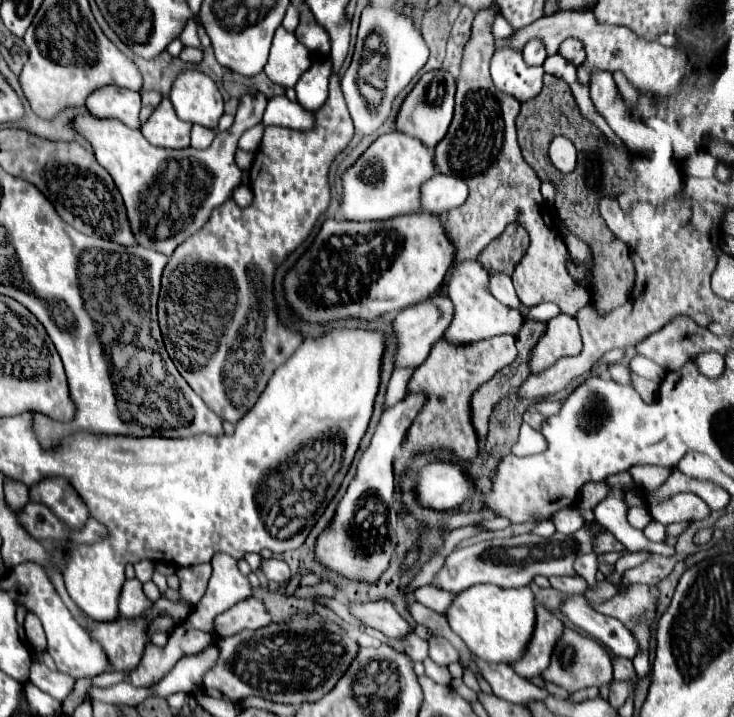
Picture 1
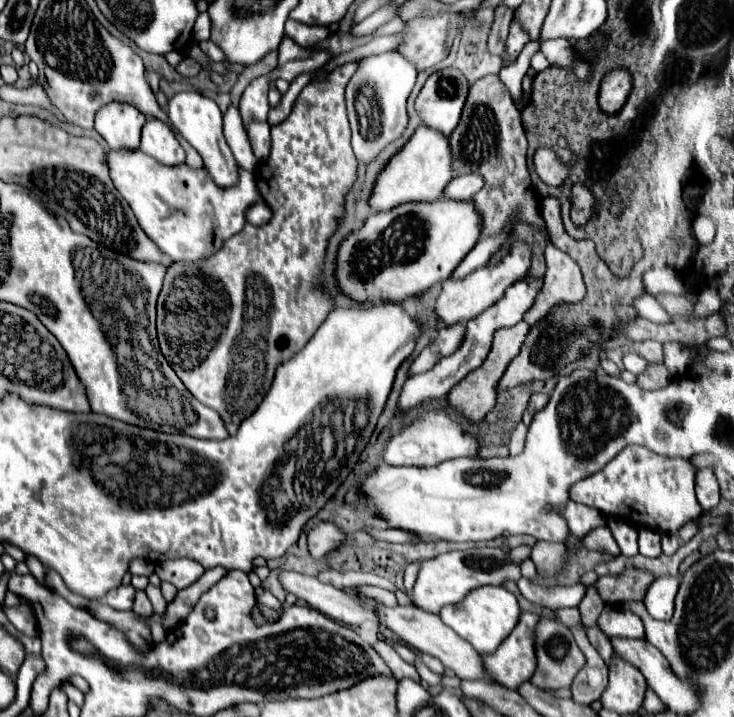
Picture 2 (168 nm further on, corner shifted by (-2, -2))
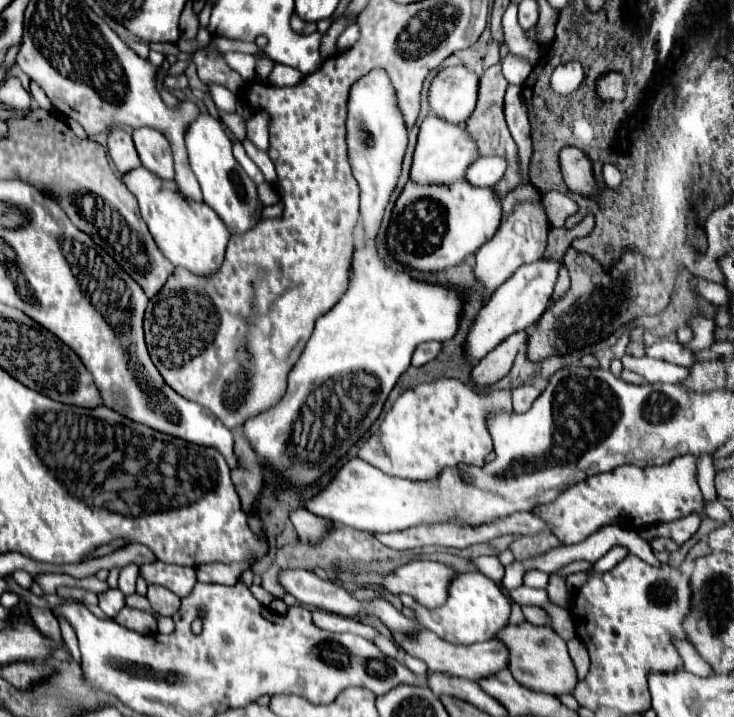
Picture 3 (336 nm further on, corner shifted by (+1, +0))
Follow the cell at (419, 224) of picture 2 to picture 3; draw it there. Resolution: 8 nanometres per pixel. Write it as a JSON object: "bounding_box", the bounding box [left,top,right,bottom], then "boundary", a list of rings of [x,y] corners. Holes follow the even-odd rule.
{"bounding_box":[386,180,500,272],"boundary":[[[466,180],[452,186],[418,186],[408,182],[392,208],[386,248],[402,266],[420,272],[444,272],[474,254],[496,234],[500,214],[500,200],[490,188],[476,188]]]}

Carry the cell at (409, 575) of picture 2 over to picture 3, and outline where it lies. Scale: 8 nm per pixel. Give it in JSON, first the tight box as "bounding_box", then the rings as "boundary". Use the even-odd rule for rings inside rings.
{"bounding_box":[400,574,510,644],"boundary":[[[484,574],[456,576],[456,580],[452,580],[450,584],[448,600],[440,608],[426,610],[418,606],[412,600],[412,596],[406,596],[406,594],[400,594],[400,600],[404,606],[410,606],[416,610],[416,620],[424,628],[436,632],[440,638],[452,644],[474,644],[474,642],[492,640],[508,624],[508,618],[510,618],[510,600],[500,590],[500,586],[494,584],[490,578],[486,578]]]}

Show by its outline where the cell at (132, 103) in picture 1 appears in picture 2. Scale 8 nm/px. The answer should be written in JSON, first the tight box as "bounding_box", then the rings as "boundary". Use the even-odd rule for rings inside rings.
{"bounding_box":[95,104,145,150],"boundary":[[[107,104],[95,116],[95,130],[111,150],[137,150],[145,116],[131,104]]]}

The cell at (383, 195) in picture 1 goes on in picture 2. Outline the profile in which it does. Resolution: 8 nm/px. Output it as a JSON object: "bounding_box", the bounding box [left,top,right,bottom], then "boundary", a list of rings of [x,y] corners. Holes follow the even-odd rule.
{"bounding_box":[371,124,453,212],"boundary":[[[421,124],[413,138],[403,146],[399,154],[395,154],[385,170],[379,174],[375,190],[371,194],[371,208],[375,212],[385,212],[405,202],[419,202],[419,200],[439,200],[443,196],[445,186],[453,178],[453,156],[449,148],[449,138],[425,124]]]}

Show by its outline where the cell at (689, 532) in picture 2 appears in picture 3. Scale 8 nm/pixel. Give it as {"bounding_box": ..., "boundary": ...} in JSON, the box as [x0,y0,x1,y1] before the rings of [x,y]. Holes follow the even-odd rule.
{"bounding_box":[698,454,716,502],"boundary":[[[702,454],[698,456],[698,484],[704,496],[704,502],[716,500],[716,490],[714,490],[714,458],[712,454]]]}

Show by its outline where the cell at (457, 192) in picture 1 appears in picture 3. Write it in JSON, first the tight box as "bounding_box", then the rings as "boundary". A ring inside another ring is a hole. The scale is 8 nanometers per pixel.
{"bounding_box":[466,156,506,186],"boundary":[[[492,156],[492,158],[478,158],[468,170],[466,170],[466,182],[472,182],[472,186],[494,186],[506,170],[504,158]]]}

